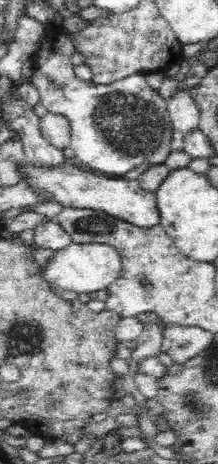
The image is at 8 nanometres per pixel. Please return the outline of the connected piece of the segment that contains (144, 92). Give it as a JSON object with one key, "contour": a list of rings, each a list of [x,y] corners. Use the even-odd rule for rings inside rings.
{"contour":[[[46,25],[46,36],[40,40],[40,48],[32,58],[34,76],[32,84],[39,92],[39,102],[46,110],[60,113],[70,121],[71,140],[70,148],[74,152],[73,162],[83,169],[92,170],[97,174],[107,177],[124,177],[126,172],[134,170],[140,164],[160,166],[165,164],[166,157],[171,153],[170,142],[172,142],[172,119],[168,113],[168,98],[162,98],[158,91],[146,84],[146,78],[142,74],[114,82],[108,86],[79,80],[74,74],[72,55],[73,42],[65,34],[62,25]]]}

